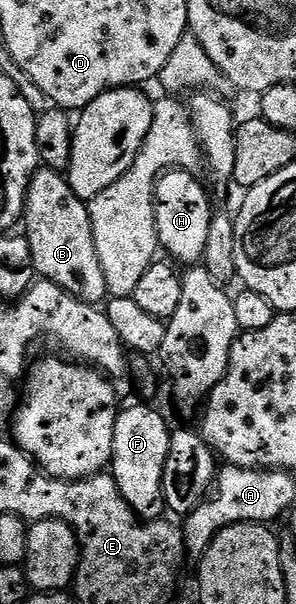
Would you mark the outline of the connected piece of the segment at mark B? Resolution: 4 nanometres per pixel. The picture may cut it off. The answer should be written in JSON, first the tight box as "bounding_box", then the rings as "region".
{"bounding_box":[23,169,109,303],"region":[[[39,169],[33,174],[29,196],[25,198],[24,227],[23,235],[29,241],[34,269],[42,280],[59,285],[84,303],[106,302],[109,286],[95,249],[89,208],[86,200],[73,192],[62,172]]]}

